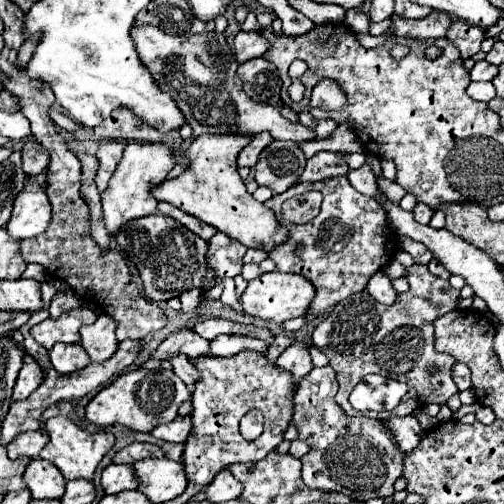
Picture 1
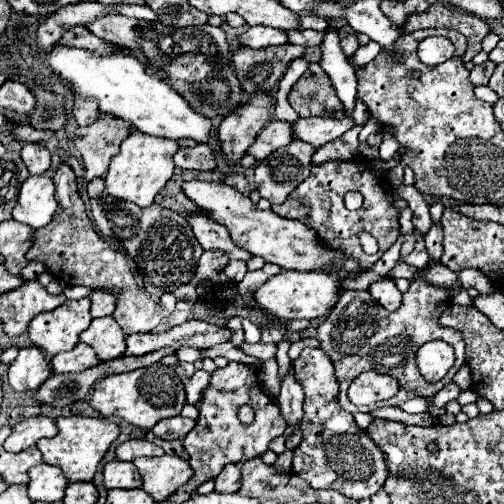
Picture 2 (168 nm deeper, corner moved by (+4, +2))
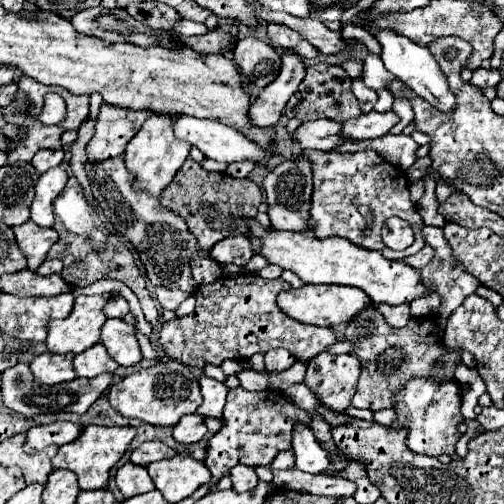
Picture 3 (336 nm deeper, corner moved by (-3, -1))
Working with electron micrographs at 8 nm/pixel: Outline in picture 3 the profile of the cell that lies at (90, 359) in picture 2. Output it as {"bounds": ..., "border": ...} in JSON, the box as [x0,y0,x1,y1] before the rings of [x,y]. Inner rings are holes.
{"bounds":[73,344,119,378],"border":[[[93,344],[85,352],[77,354],[73,360],[75,374],[85,376],[85,378],[95,378],[97,374],[103,374],[103,372],[115,372],[117,366],[119,364],[115,364],[115,360],[111,360],[111,356],[107,354],[107,350],[101,344]]]}

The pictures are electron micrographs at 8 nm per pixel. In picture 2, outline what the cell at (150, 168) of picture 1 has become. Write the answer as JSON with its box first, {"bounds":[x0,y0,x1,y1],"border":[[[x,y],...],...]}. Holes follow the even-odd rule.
{"bounds":[106,129,178,207],"border":[[[132,129],[126,141],[120,145],[120,151],[112,157],[110,169],[106,173],[106,193],[124,201],[132,201],[140,207],[154,203],[154,197],[164,189],[166,181],[174,173],[174,153],[178,151],[178,141],[152,137]]]}

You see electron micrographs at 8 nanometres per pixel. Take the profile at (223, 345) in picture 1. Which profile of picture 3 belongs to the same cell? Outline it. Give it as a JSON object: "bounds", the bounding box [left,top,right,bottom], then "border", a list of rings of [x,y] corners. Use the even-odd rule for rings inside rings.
{"bounds":[265,348,295,372],"border":[[[275,348],[275,350],[265,352],[265,368],[267,368],[267,370],[279,372],[279,370],[289,368],[293,362],[295,362],[295,358],[293,358],[291,352],[287,352],[285,348]]]}

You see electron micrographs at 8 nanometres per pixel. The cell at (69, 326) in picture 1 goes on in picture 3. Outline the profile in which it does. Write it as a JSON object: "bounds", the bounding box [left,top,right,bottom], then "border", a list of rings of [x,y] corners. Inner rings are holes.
{"bounds":[47,296,105,354],"border":[[[77,296],[75,308],[63,320],[51,320],[47,326],[47,350],[53,354],[79,354],[99,342],[105,306],[103,296]]]}

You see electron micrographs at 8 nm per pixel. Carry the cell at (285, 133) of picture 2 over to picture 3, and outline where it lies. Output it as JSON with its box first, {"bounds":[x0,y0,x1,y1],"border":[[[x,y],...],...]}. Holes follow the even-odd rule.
{"bounds":[293,120,341,150],"border":[[[313,120],[313,122],[303,122],[295,132],[293,132],[293,142],[301,146],[301,150],[331,150],[339,146],[341,136],[337,134],[341,128],[339,122],[333,120]]]}

